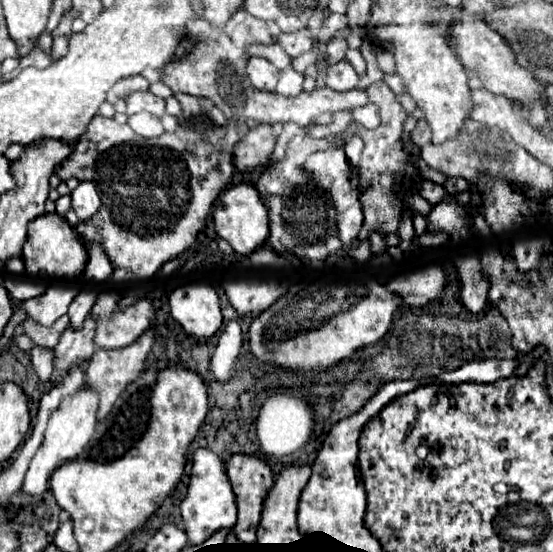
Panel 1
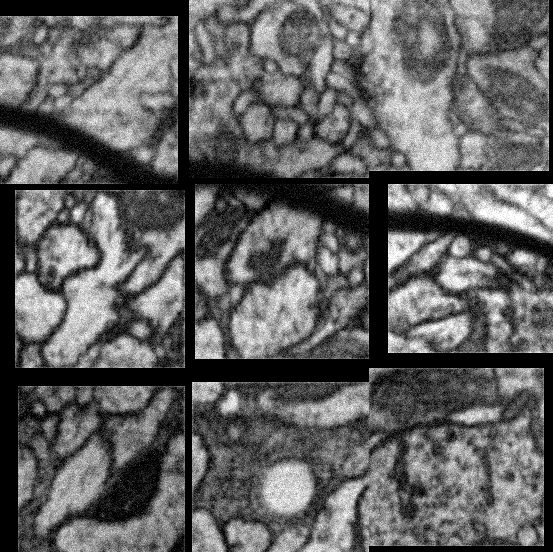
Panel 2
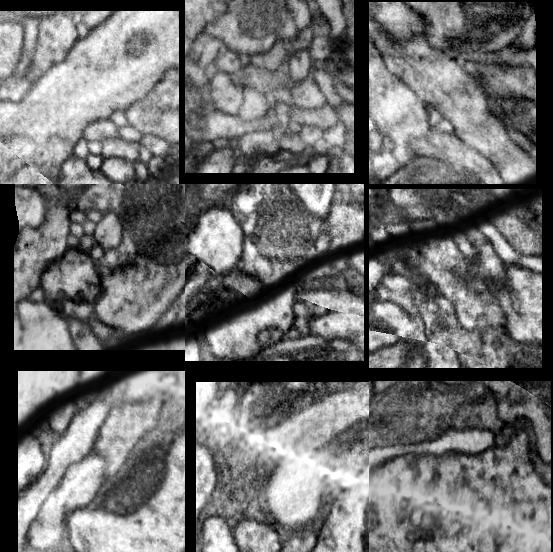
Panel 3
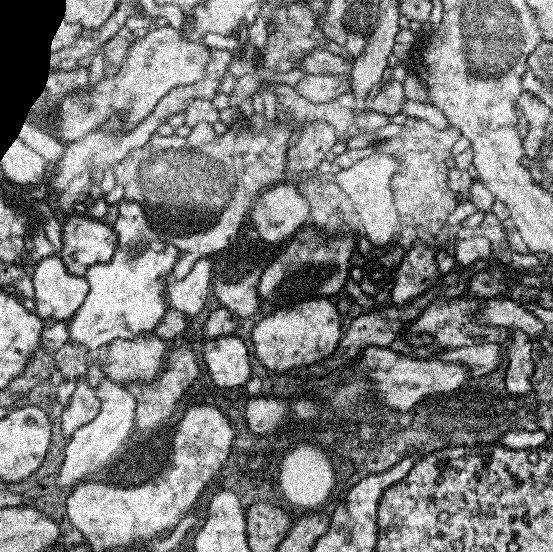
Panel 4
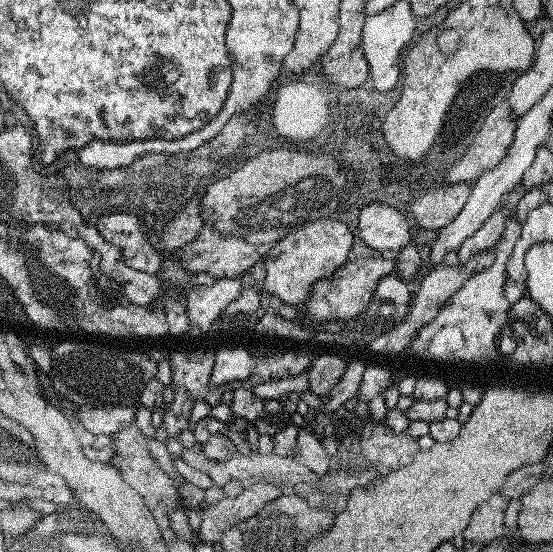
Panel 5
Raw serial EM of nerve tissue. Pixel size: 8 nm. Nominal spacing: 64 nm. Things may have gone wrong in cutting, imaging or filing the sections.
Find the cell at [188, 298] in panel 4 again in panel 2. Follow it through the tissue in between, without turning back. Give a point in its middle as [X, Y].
[164, 303]

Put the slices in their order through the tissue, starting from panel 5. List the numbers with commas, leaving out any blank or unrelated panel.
5, 3, 1, 2, 4

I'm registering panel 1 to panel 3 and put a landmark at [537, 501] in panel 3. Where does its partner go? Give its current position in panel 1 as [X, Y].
[552, 428]

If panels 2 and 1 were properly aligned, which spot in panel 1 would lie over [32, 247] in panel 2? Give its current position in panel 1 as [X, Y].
[20, 237]

